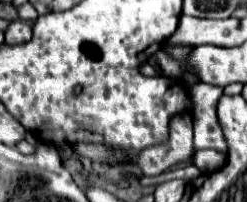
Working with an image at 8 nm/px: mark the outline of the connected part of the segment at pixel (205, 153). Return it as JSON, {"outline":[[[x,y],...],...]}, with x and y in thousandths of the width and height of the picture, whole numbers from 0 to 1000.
{"outline":[[[806,743],[781,772],[781,812],[814,842],[814,851],[846,856],[862,842],[887,842],[887,822],[903,822],[919,792],[919,772],[887,743]]]}

